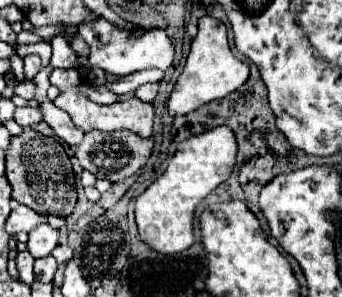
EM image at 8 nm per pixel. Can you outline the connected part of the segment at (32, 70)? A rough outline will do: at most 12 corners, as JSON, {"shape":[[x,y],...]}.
{"shape":[[40,56],[24,58],[24,74],[32,80],[40,72]]}

